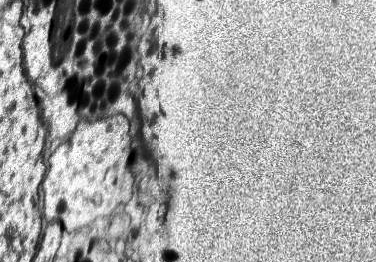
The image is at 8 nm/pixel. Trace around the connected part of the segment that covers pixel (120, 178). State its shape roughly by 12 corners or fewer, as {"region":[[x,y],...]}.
{"region":[[80,120],[50,156],[44,218],[76,232],[132,198],[130,122]]}

